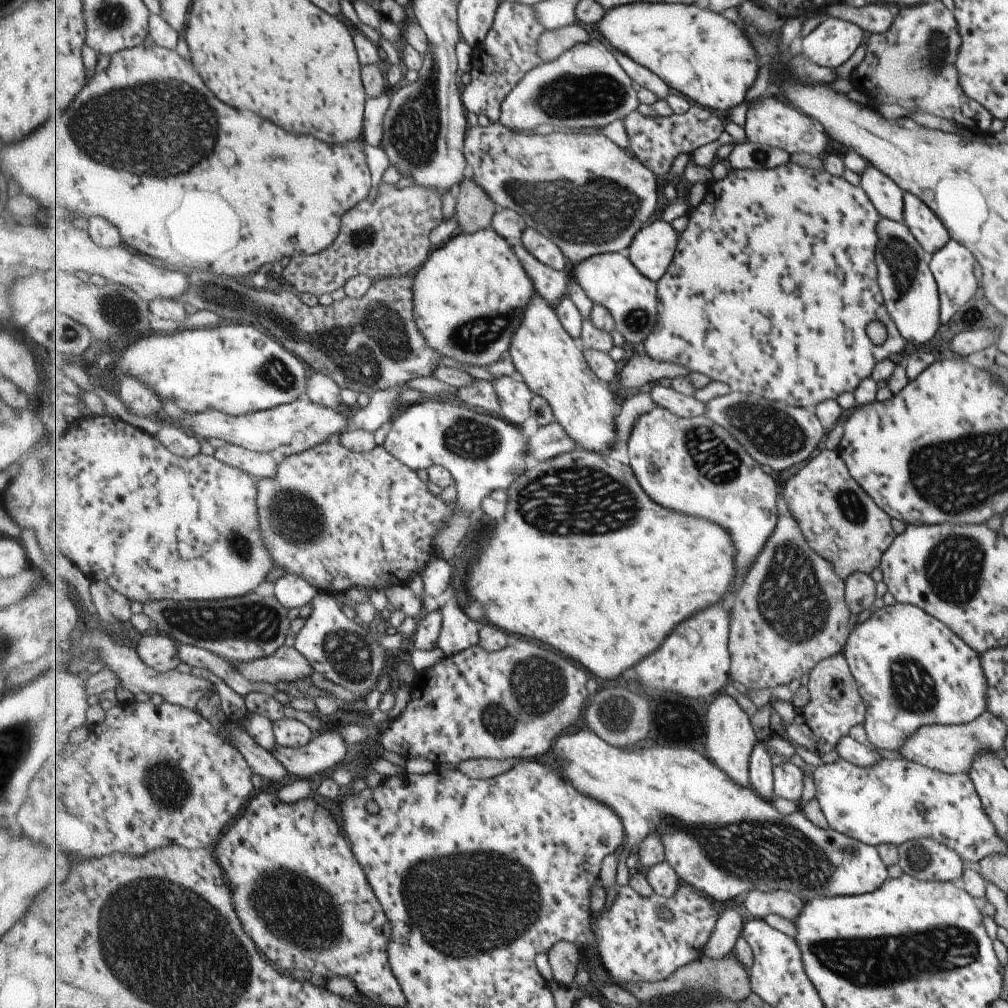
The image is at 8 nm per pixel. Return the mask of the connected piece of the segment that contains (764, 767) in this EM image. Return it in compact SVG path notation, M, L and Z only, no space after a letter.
M758 742L750 758L750 784L766 799L775 800L774 794L774 767L771 754L763 742Z

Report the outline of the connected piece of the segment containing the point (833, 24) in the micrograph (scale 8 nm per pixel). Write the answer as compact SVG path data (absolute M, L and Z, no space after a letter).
M827 16L823 22L818 25L805 37L802 42L802 52L813 64L820 67L841 66L856 48L861 47L861 36L863 30L859 25L844 21L835 17Z

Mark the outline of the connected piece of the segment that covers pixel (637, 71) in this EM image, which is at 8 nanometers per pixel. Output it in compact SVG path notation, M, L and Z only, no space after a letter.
M611 44L607 45L618 58L618 61L624 66L627 74L641 86L651 90L660 99L665 100L671 94L671 87L660 76L657 76L652 70L641 66L635 62L630 56L618 51Z

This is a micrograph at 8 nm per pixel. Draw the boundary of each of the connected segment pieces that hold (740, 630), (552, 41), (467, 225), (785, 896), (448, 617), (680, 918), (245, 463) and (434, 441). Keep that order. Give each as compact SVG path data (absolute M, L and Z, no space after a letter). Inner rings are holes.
M784 503L776 529L735 594L729 643L731 680L737 680L748 690L763 690L785 686L805 674L811 674L813 666L826 658L835 657L841 652L843 644L847 644L849 611L845 604L844 581L837 576L832 564L813 550L800 522Z
M579 24L549 29L540 38L540 55L547 63L557 60L575 45L589 42L589 38L591 38L589 32Z
M472 176L464 178L456 193L456 233L476 233L483 229L491 229L493 217L497 214L494 198Z
M779 889L772 893L753 891L743 902L743 906L755 919L764 919L770 914L780 914L796 921L803 912L805 902L797 894Z
M455 598L449 600L440 612L443 614L443 626L437 648L443 650L444 657L480 644L482 623L471 620Z
M599 880L590 890L590 905L592 914L596 915L596 934L599 943L599 954L607 974L615 983L629 984L629 982L656 983L664 981L674 975L679 969L701 960L704 948L712 938L713 930L720 921L719 912L713 904L713 900L705 894L695 892L689 883L682 883L675 896L667 898L653 893L644 897L637 894L631 885L623 885L619 888L616 899L607 904L606 884ZM667 908L672 914L672 920L663 920L659 916L659 910Z
M232 443L215 450L214 455L224 463L245 470L258 479L275 476L279 468L269 453L258 453Z
M427 401L412 405L395 417L383 446L407 466L426 470L433 464L443 465L454 476L457 488L458 510L456 516L434 541L436 554L449 562L455 548L471 528L470 512L479 514L481 502L495 490L509 490L519 474L527 473L533 463L530 442L521 427L495 415L483 414L472 407L445 402Z

